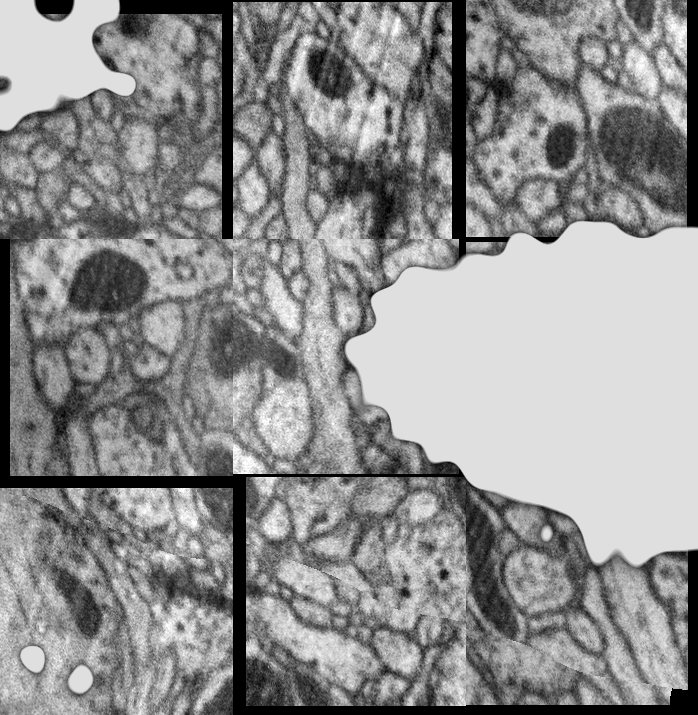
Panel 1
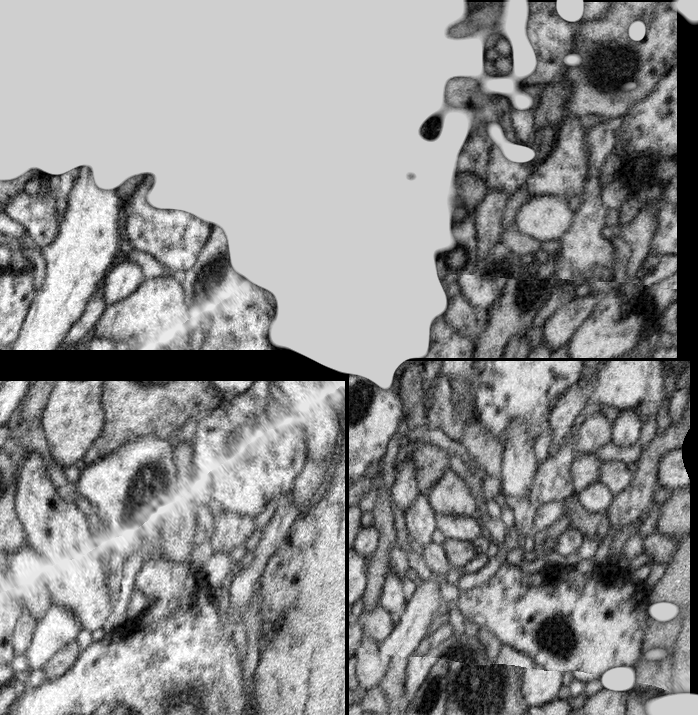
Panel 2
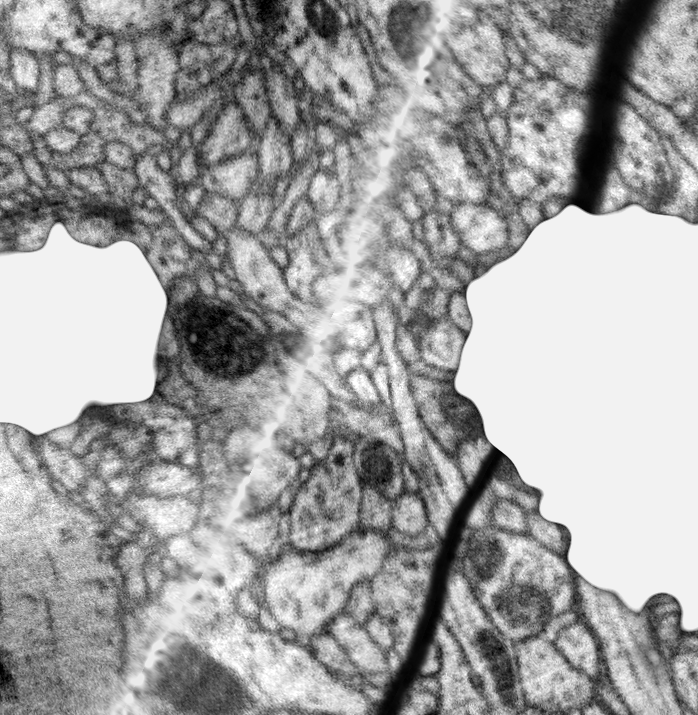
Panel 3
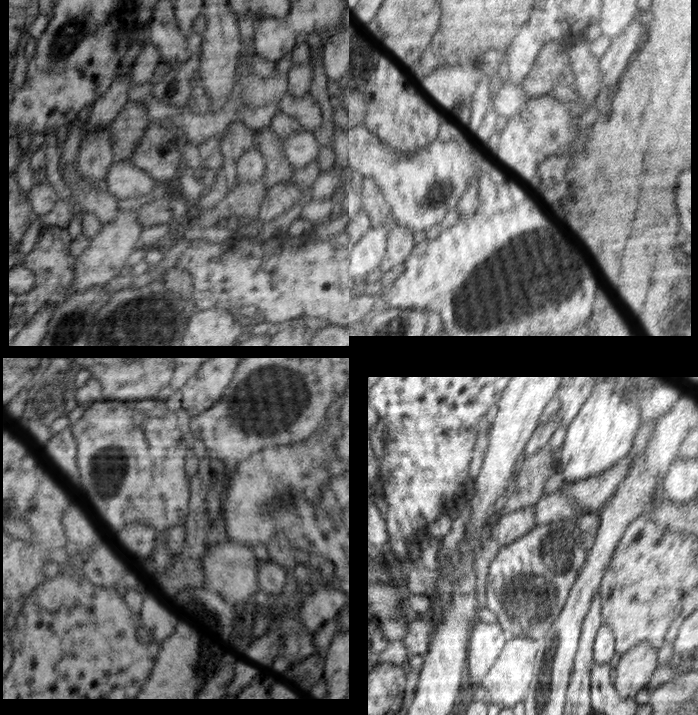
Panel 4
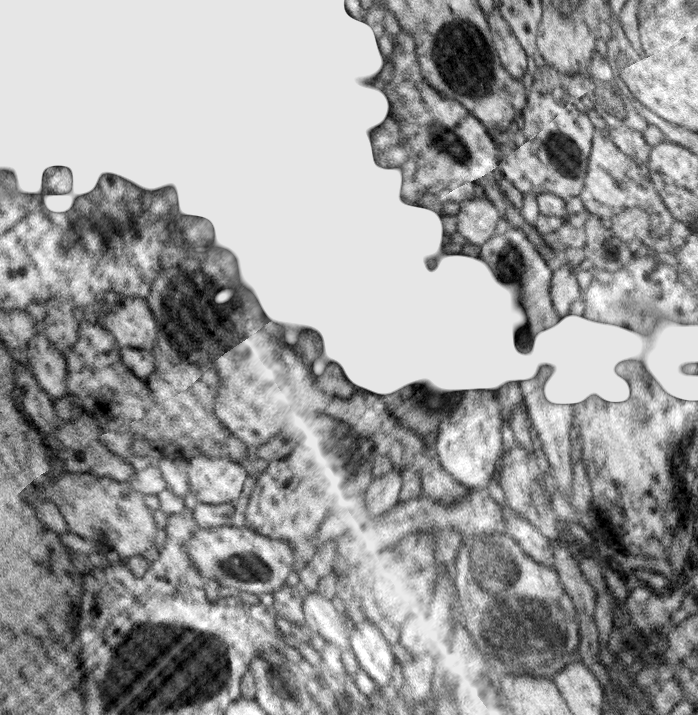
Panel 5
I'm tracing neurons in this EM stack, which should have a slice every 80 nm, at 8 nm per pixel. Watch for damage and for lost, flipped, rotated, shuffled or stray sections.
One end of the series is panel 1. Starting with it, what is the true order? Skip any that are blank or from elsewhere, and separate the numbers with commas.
1, 2, 3, 4, 5

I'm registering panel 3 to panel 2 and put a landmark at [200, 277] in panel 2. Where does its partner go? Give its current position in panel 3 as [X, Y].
[494, 641]

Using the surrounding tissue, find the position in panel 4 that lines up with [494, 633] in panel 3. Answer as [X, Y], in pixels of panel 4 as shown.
[554, 625]

